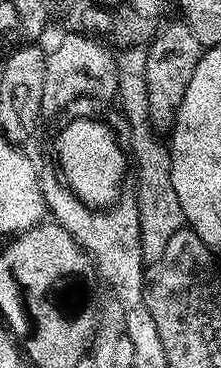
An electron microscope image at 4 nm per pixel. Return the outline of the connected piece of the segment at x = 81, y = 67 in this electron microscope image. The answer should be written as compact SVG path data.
M66 33L63 41L46 55L46 66L44 67L44 95L42 96L43 114L58 113L66 109L77 97L106 97L115 92L116 78L118 75L118 62L115 54L105 44L101 45L99 38L85 33Z

